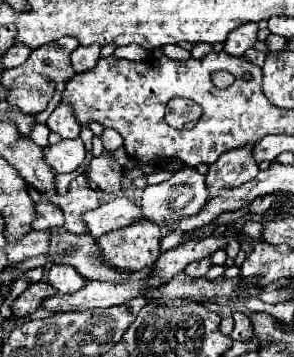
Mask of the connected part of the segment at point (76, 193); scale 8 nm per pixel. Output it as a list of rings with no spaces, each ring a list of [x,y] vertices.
[[[78,175],[74,181],[70,181],[66,197],[52,197],[50,201],[64,211],[64,219],[66,219],[64,229],[74,235],[88,233],[86,223],[82,223],[82,215],[100,205],[96,191],[92,191],[88,187],[86,177],[82,177],[82,175]]]

